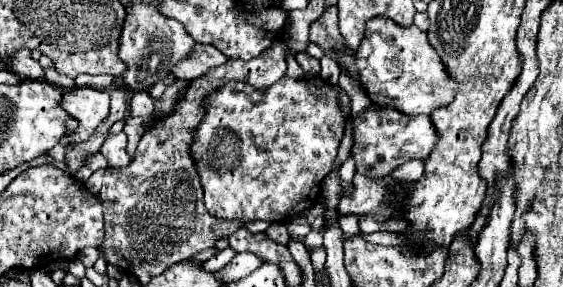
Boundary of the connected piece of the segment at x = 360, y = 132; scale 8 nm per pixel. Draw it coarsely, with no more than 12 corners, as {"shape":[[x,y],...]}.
{"shape":[[372,104],[354,118],[356,172],[380,178],[430,156],[426,114]]}

